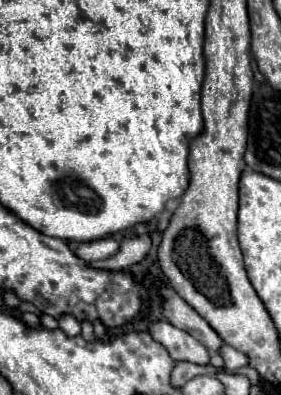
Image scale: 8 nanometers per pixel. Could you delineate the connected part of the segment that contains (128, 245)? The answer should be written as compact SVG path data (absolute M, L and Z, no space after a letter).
M139 235L139 237L125 237L121 241L121 249L117 255L105 259L105 261L97 261L97 263L91 263L93 267L97 269L111 269L111 271L123 271L123 269L129 269L131 265L139 263L145 253L149 251L151 247L151 239L149 235Z

